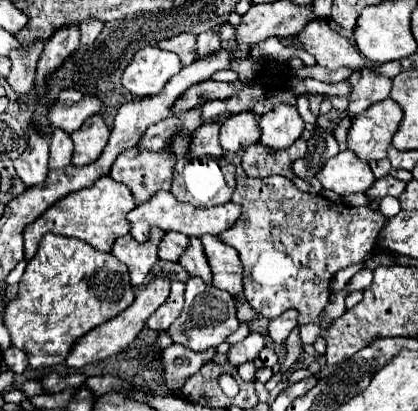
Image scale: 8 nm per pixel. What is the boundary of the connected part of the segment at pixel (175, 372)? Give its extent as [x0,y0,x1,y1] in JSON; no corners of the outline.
[160,345,216,391]

